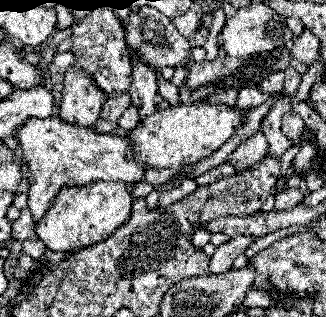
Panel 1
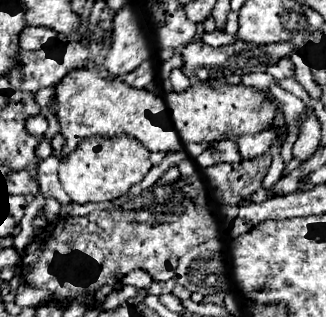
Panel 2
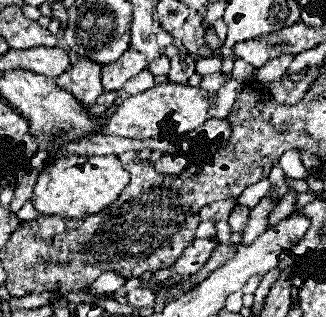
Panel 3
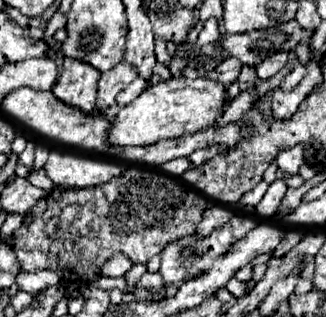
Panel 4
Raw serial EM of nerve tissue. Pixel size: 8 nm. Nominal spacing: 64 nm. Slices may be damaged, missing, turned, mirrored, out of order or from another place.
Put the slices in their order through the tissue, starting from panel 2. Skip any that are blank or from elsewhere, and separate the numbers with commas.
2, 1, 4, 3

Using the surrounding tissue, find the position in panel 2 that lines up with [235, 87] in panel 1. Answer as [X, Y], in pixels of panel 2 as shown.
[243, 72]

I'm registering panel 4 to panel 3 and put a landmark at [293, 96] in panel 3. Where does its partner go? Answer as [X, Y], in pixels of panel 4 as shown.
[287, 100]

